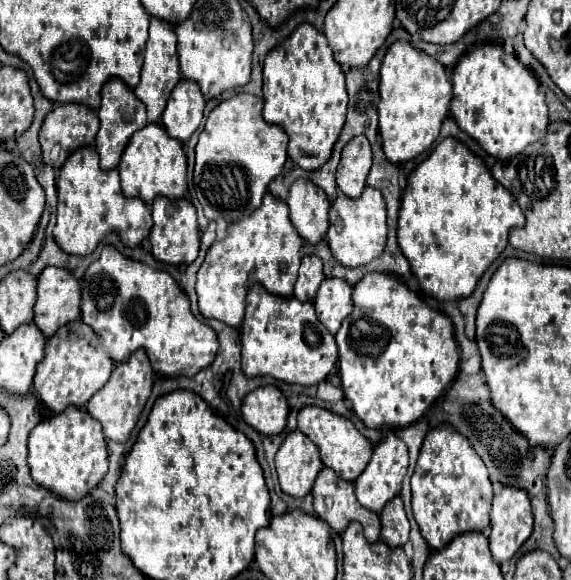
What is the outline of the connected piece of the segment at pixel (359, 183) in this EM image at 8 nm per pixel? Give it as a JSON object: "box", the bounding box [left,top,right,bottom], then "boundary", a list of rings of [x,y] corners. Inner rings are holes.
{"box":[336,135,372,199],"boundary":[[[358,135],[342,151],[342,159],[336,171],[338,189],[350,199],[360,197],[362,189],[366,187],[370,165],[372,165],[370,143],[364,135]]]}

